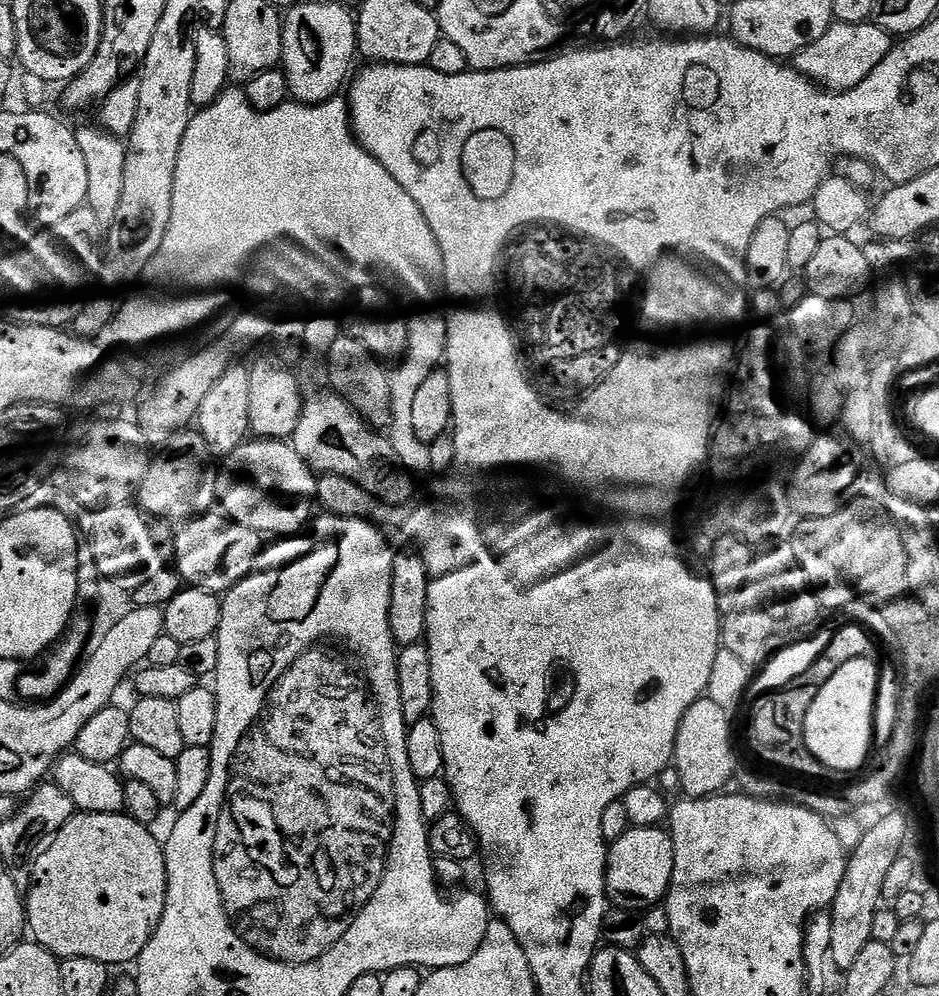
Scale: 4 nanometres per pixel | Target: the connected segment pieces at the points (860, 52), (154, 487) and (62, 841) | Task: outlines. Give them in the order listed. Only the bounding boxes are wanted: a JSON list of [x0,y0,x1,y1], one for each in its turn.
[[794,22,893,92],[138,430,218,522],[26,812,168,966]]

